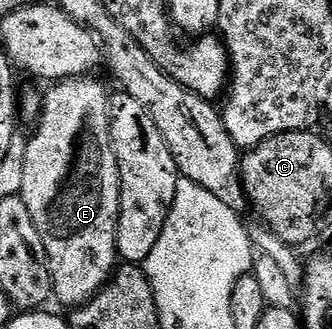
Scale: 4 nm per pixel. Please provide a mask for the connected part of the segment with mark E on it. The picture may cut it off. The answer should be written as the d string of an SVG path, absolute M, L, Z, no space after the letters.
M95 76L72 78L54 83L48 89L51 91L45 94L43 112L37 119L39 131L36 132L35 139L28 144L27 151L23 154L23 187L21 187L21 193L25 205L29 207L29 216L33 216L33 224L37 224L37 232L41 232L41 244L45 244L54 301L56 303L59 301L61 305L67 306L66 308L82 306L83 303L94 298L111 281L111 276L115 273L117 263L120 261L119 249L117 248L117 232L119 231L119 165L111 147L113 102L107 99L107 90L97 79L98 77Z

